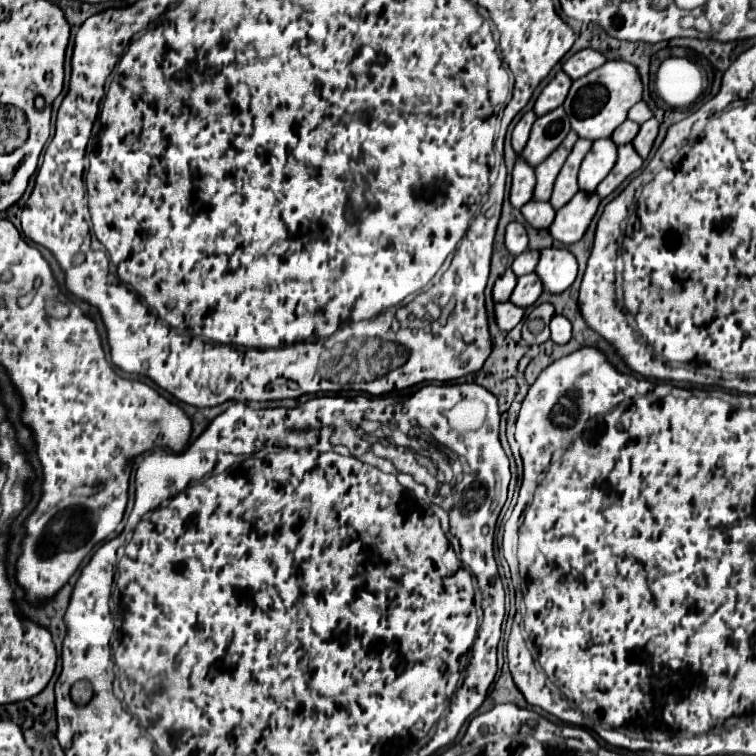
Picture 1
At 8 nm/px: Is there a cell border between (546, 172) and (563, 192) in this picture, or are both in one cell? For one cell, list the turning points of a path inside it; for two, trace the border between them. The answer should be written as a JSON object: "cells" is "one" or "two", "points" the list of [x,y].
{"cells":"two","points":[[550,201],[558,174],[564,167],[574,144],[576,144],[579,138]]}

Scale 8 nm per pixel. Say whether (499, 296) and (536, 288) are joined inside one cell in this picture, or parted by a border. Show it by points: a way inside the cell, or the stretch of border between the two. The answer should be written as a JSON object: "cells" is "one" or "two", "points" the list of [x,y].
{"cells":"two","points":[[510,301],[514,288],[518,283],[517,277]]}

